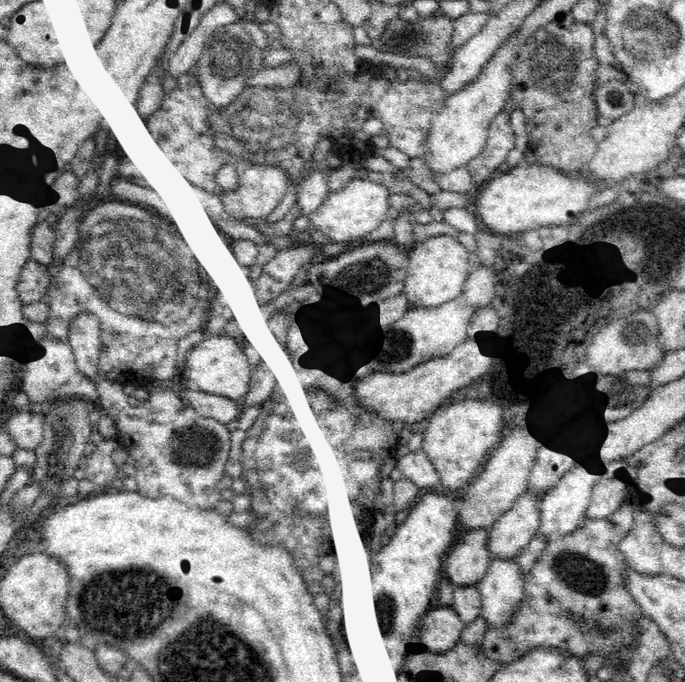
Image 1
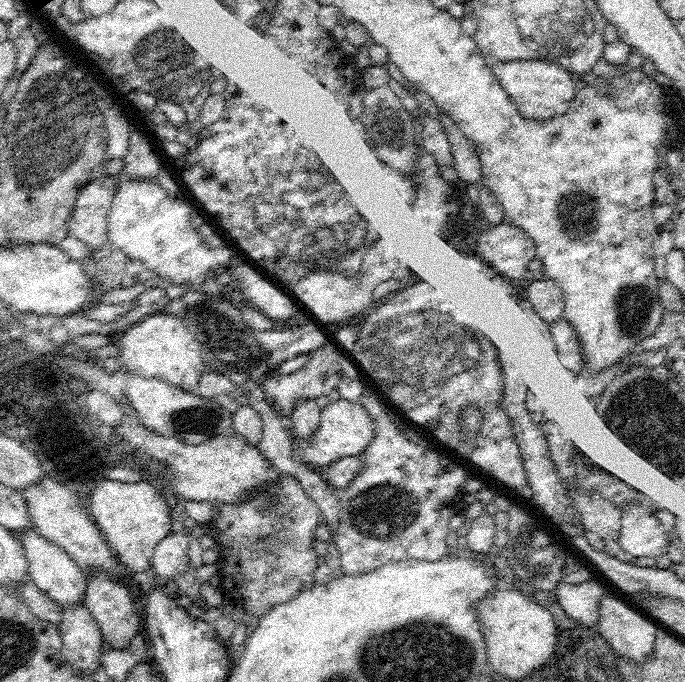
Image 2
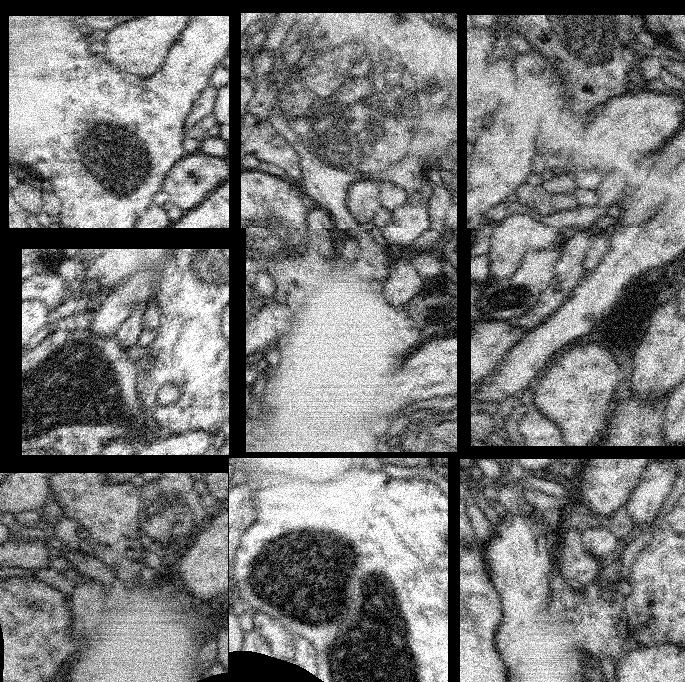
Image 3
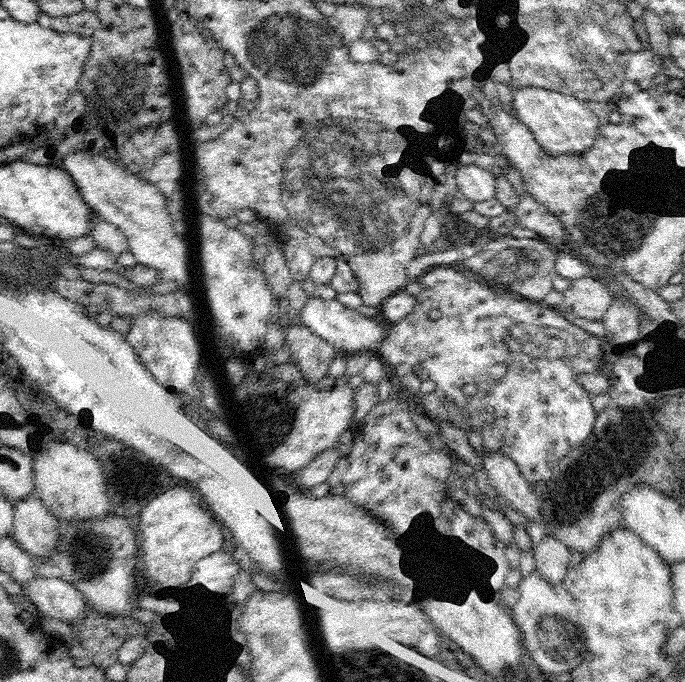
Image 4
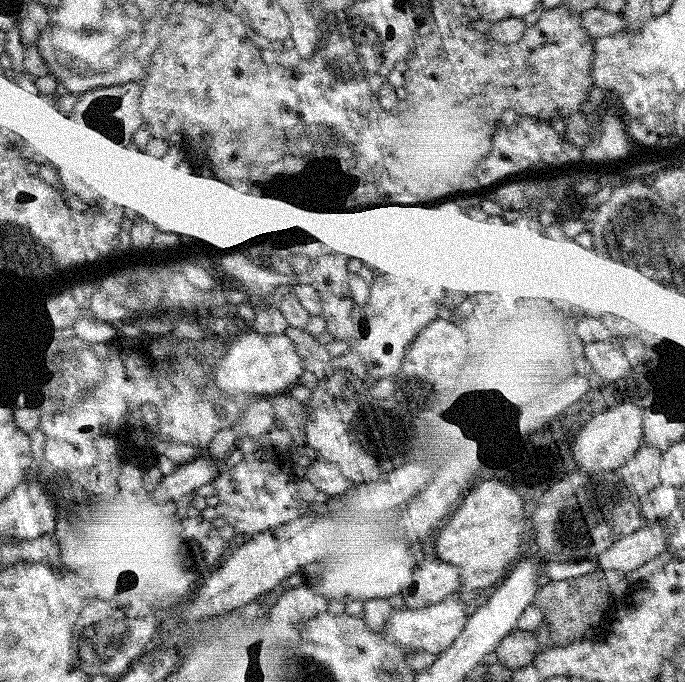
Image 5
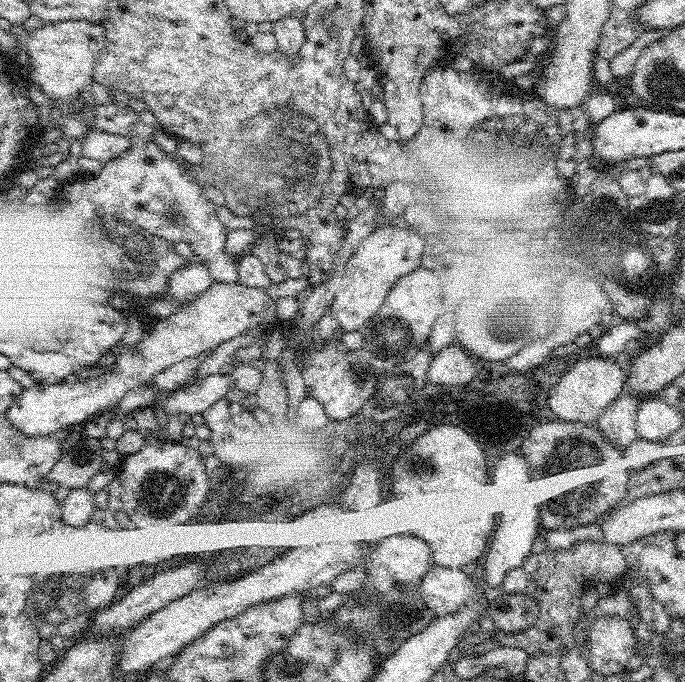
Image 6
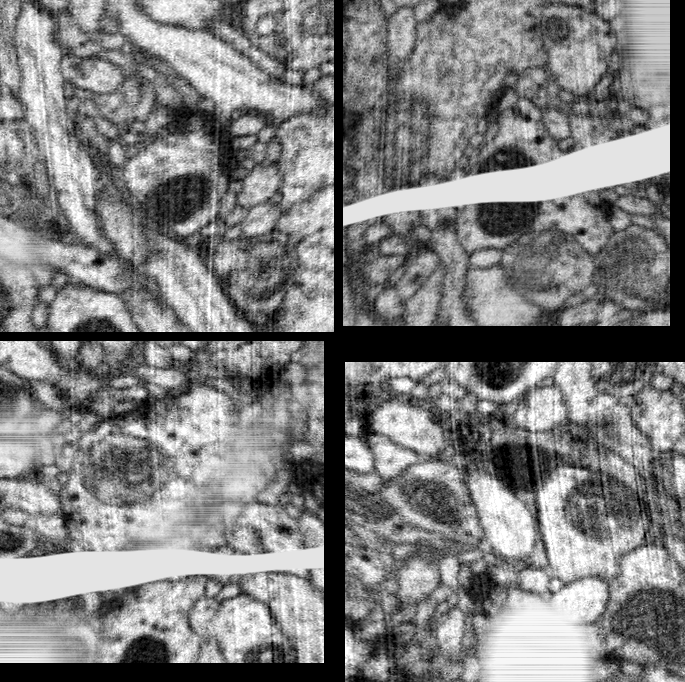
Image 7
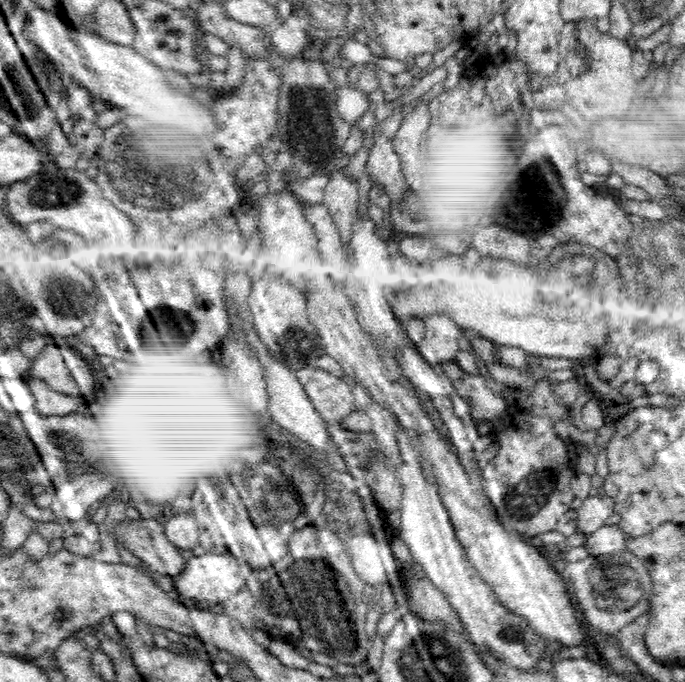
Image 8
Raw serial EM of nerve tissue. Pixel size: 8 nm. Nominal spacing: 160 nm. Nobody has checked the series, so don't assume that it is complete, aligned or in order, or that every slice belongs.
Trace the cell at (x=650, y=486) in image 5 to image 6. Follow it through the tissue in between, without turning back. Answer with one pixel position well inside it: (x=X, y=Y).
(x=618, y=424)

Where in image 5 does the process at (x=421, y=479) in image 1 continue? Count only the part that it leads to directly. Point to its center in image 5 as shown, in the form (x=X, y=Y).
(x=432, y=581)

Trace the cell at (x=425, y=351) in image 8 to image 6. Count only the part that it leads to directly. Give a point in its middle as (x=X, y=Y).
(x=145, y=186)

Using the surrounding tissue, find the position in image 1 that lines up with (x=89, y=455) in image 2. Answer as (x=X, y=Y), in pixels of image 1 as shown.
(x=494, y=379)

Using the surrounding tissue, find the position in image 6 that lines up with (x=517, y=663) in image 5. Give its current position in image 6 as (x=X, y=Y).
(x=506, y=639)

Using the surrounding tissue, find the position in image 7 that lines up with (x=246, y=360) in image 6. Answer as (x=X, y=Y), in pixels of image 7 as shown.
(x=82, y=59)

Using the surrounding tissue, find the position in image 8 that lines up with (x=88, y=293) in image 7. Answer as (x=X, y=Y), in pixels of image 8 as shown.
(x=421, y=601)

